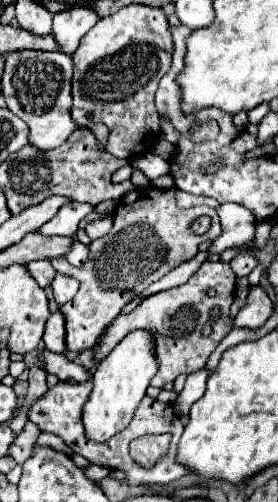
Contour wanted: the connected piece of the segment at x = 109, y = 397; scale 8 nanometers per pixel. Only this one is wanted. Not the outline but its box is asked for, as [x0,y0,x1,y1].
[82,330,156,442]

